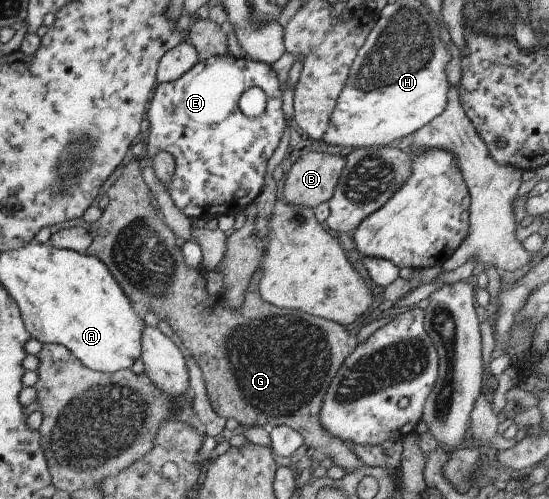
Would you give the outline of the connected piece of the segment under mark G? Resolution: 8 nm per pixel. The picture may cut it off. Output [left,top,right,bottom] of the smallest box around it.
[85,157,358,473]

